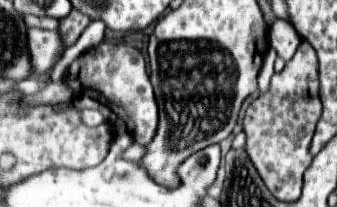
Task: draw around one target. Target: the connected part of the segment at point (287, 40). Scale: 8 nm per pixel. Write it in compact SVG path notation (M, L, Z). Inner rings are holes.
M274 21L268 31L268 43L282 59L288 61L300 45L300 35L288 21Z

